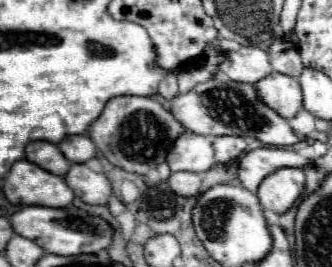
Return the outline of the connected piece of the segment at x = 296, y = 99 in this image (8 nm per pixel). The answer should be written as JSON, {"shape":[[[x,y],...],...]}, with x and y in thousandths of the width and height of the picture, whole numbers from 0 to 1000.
{"shape":[[[816,273],[768,311],[780,371],[834,416],[846,438],[877,446],[913,401],[907,326],[895,288],[870,288],[852,273]]]}

